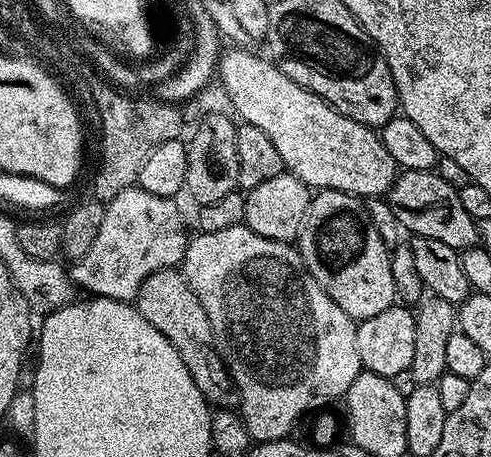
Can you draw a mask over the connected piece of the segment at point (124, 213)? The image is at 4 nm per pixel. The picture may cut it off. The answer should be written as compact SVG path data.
M138 187L121 191L106 202L97 239L70 266L76 286L87 295L131 303L139 296L141 283L149 275L176 268L187 250L189 232L183 226L182 211L175 204L172 198L149 195L149 191Z

